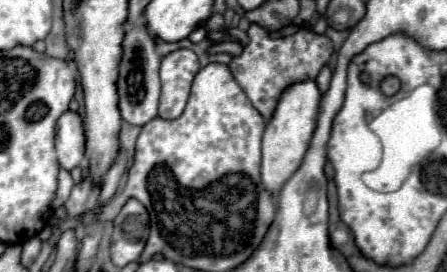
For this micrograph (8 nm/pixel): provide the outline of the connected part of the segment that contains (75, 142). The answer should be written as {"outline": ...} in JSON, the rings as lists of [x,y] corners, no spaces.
{"outline":[[[65,111],[57,121],[57,141],[55,141],[59,165],[67,171],[75,169],[85,153],[85,129],[79,113]]]}

